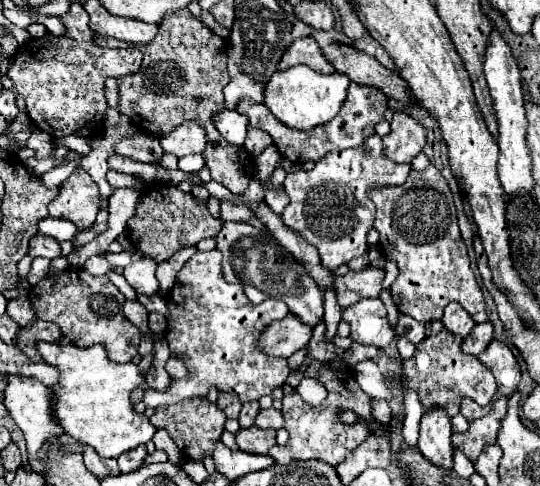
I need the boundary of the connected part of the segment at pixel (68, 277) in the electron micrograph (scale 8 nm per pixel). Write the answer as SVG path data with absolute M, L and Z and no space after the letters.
M70 269L64 273L48 273L30 289L28 297L32 309L36 311L36 319L56 323L62 335L68 337L74 345L90 347L100 343L108 351L108 359L116 363L128 363L132 361L132 357L136 357L140 329L124 317L122 305L126 297L116 289L116 285L108 277L92 277L80 269Z

